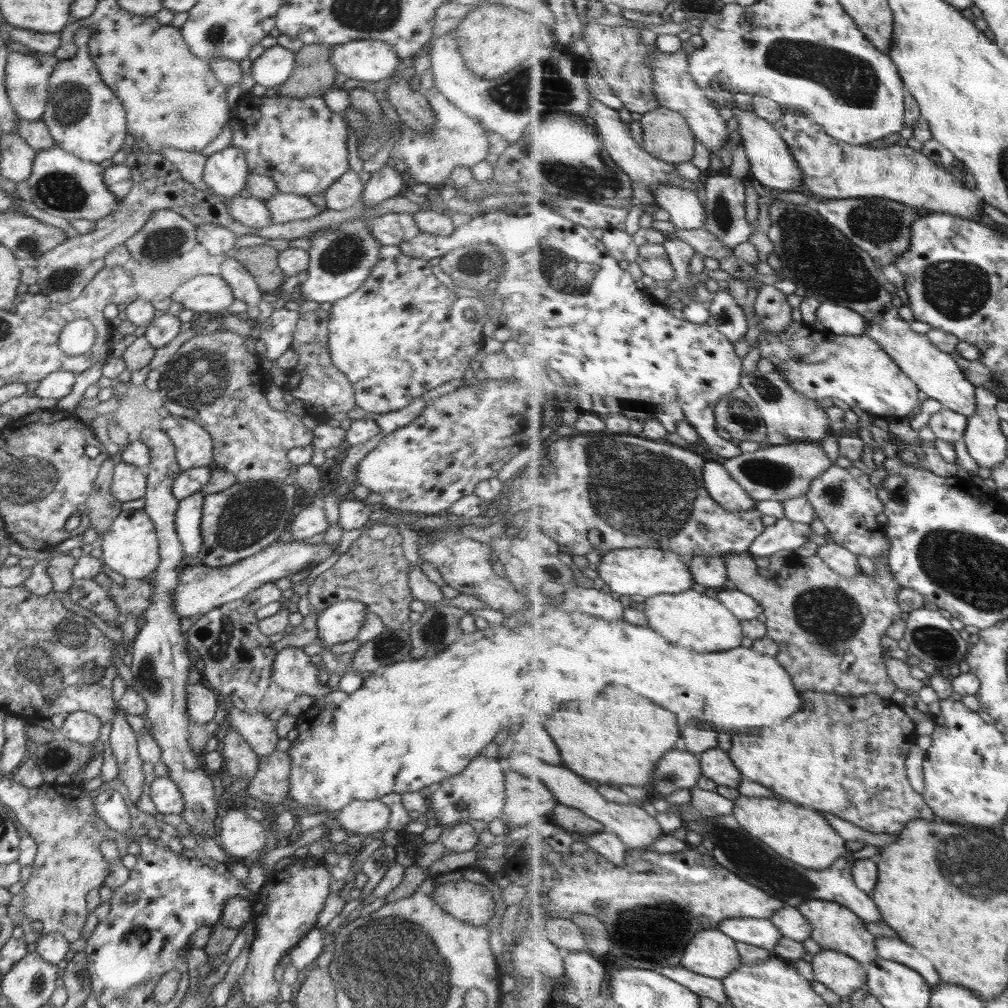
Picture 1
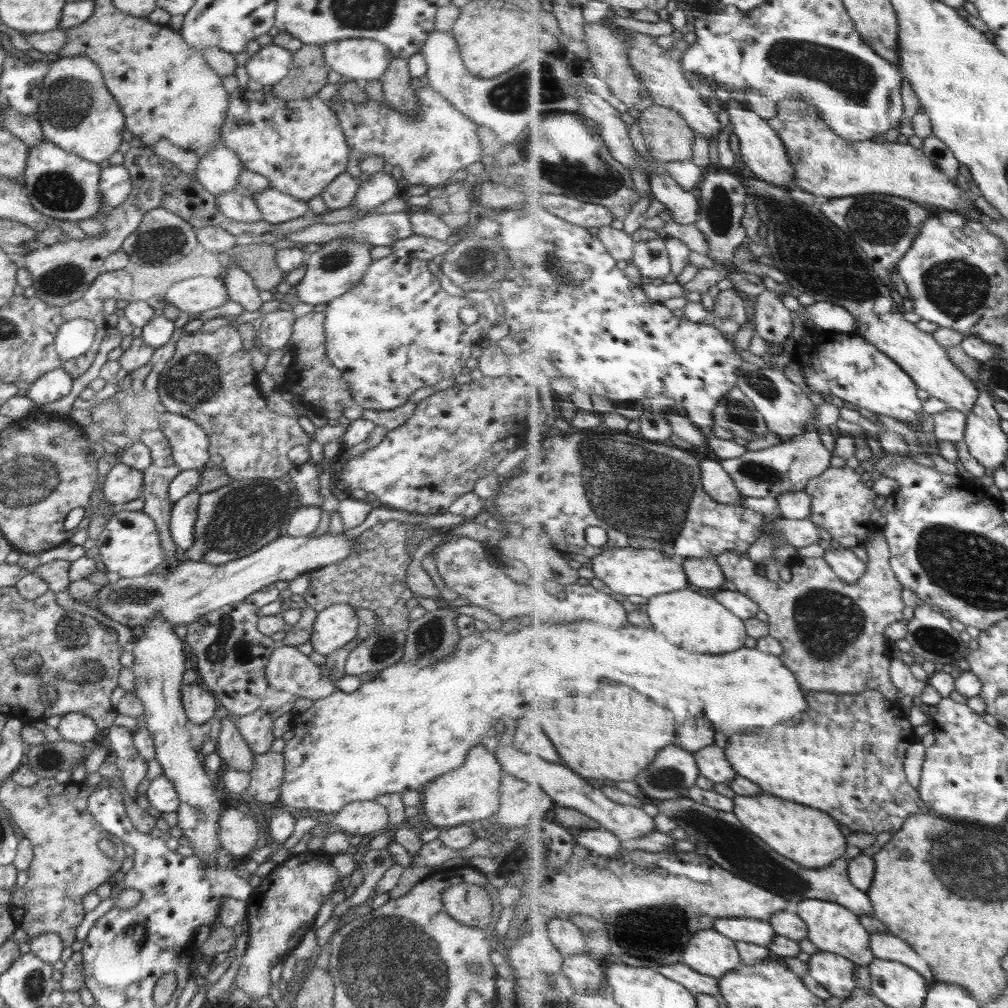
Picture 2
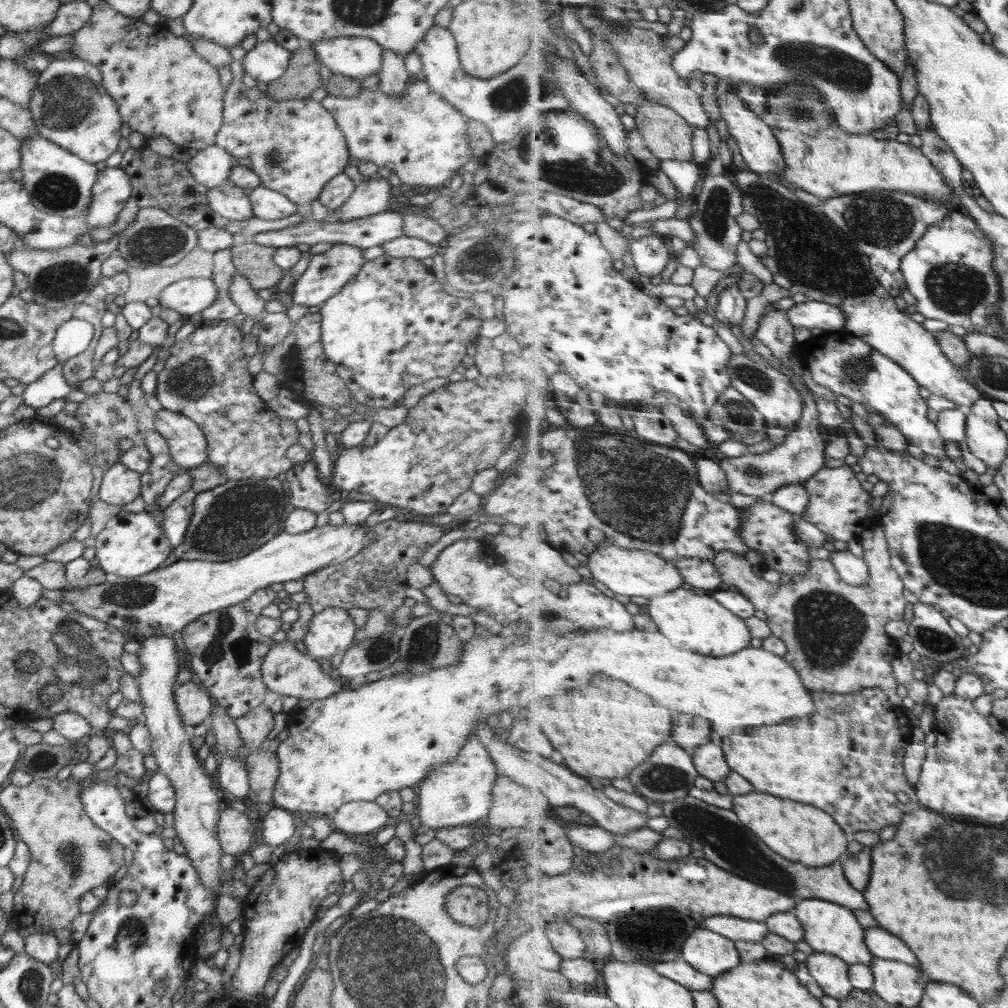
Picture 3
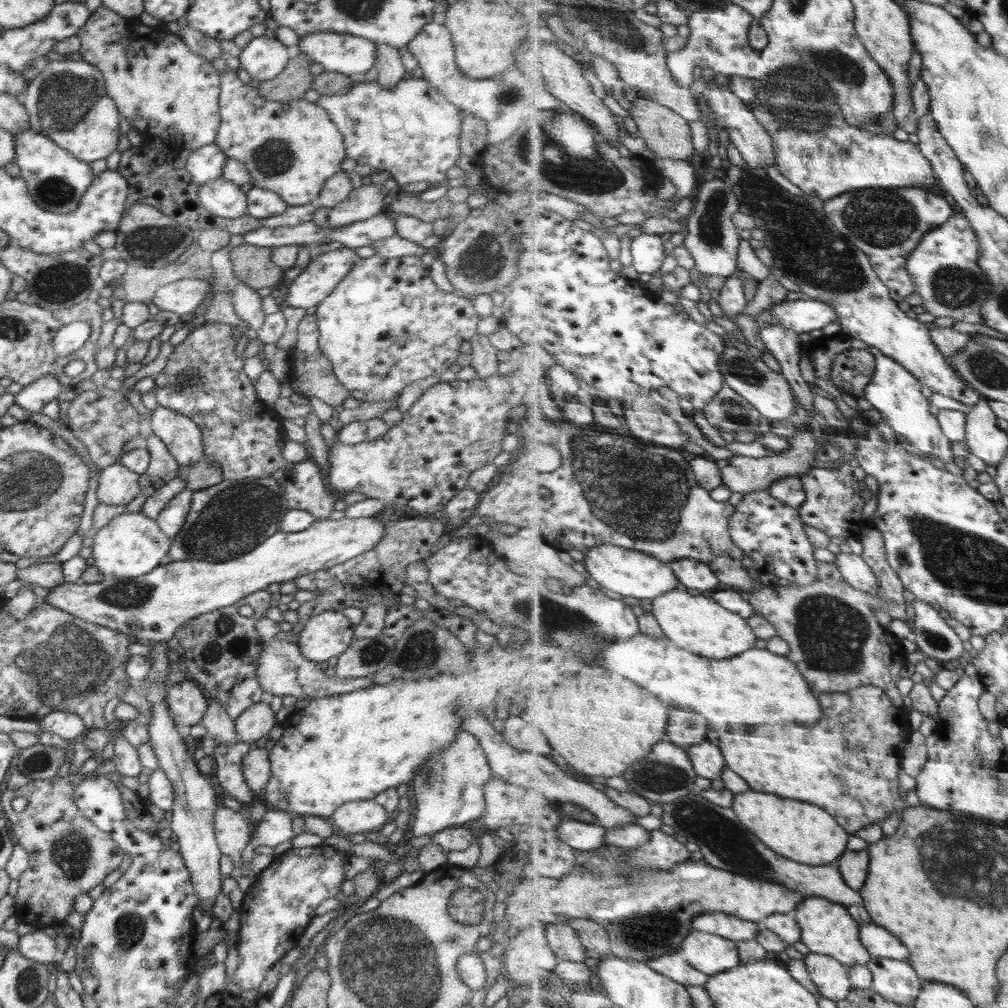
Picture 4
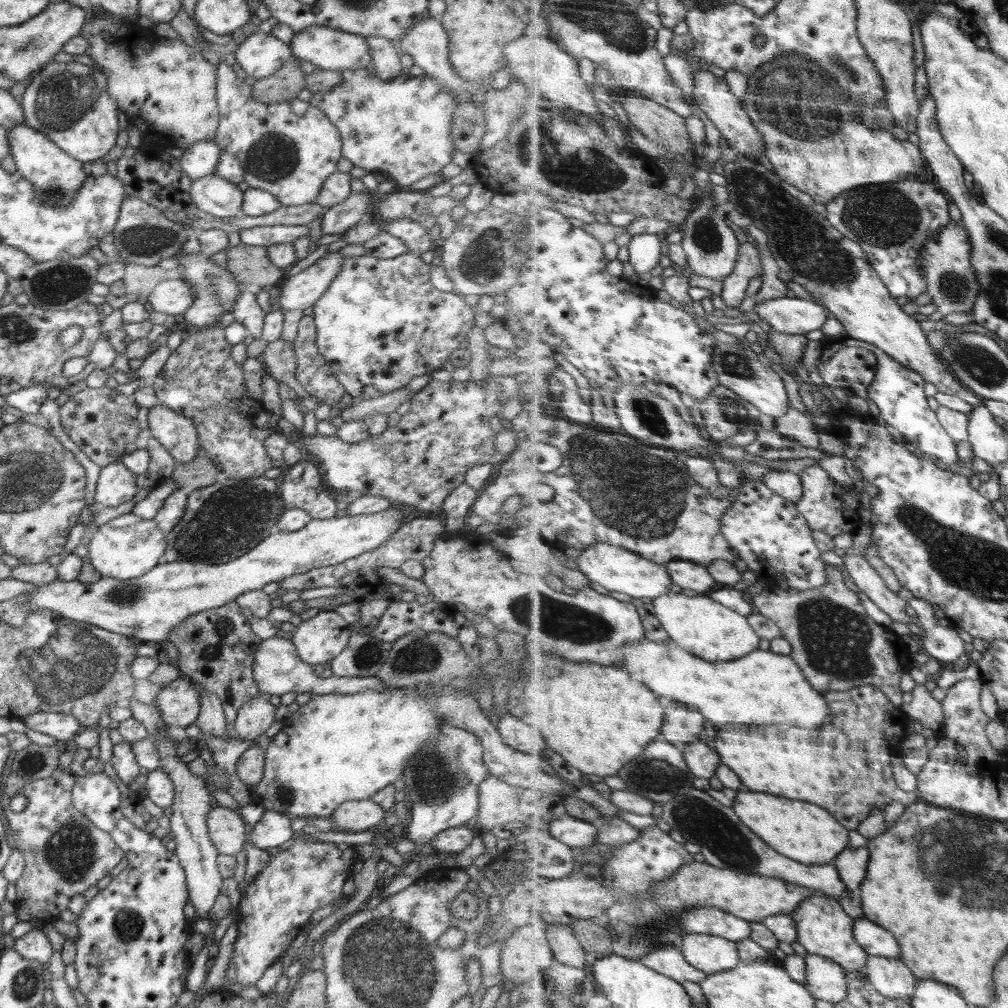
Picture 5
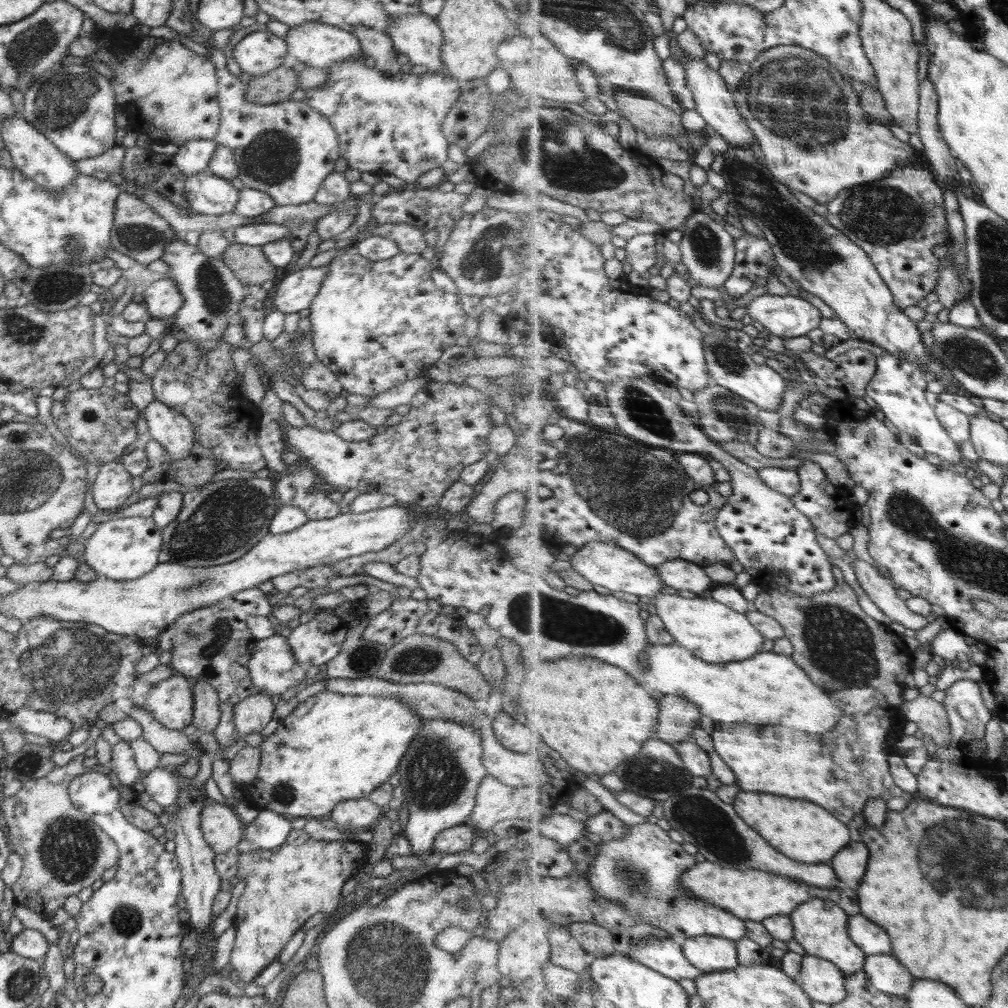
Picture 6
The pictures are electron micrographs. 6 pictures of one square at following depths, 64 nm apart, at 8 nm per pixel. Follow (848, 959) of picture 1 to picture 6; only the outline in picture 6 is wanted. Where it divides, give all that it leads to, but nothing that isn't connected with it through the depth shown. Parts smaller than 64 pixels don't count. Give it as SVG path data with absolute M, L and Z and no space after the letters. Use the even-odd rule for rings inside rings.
M806 954L802 970L795 978L815 1001L835 1005L848 998L847 975L835 962L826 958Z

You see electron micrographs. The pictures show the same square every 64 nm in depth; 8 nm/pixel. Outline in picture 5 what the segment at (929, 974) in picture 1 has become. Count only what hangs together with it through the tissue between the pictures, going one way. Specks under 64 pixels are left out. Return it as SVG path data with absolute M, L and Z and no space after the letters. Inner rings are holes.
M866 917L855 919L855 937L871 956L894 958L902 956L900 942L884 926Z

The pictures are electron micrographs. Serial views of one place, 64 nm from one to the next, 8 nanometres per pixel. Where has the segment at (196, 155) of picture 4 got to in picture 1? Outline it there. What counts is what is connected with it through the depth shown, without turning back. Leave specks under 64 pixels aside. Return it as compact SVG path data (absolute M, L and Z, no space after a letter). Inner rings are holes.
M232 146L208 156L204 166L204 183L214 195L234 197L246 189L249 173L246 154Z

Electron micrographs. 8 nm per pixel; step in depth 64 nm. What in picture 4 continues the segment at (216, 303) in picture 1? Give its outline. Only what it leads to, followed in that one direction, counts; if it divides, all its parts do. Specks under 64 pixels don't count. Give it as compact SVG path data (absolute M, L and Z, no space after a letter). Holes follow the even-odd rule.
M191 277L160 286L152 302L159 310L170 310L178 315L190 314L212 290L207 280Z

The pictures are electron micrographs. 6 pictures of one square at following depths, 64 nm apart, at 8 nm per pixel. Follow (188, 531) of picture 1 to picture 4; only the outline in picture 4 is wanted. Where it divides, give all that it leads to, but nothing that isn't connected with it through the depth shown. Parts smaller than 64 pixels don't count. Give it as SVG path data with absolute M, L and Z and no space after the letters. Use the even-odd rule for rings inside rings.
M188 489L176 493L155 519L160 530L163 530L164 534L167 534L172 541L183 527L186 515L191 507L192 495L193 491Z

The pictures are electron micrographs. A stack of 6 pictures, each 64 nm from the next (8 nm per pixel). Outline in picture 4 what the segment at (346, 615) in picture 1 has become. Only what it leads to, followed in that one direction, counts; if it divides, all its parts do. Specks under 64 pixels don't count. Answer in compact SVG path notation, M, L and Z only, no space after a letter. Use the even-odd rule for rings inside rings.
M326 610L311 615L298 634L297 646L304 657L314 663L323 663L339 657L353 642L355 627L340 611Z

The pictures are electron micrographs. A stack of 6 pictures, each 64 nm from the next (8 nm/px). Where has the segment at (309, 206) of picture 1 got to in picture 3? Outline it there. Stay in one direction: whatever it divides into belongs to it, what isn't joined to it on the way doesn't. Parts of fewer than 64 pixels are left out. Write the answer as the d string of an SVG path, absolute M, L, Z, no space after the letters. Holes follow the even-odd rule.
M262 186L252 189L249 198L254 217L261 220L282 220L298 210L298 205L290 203L287 197Z

